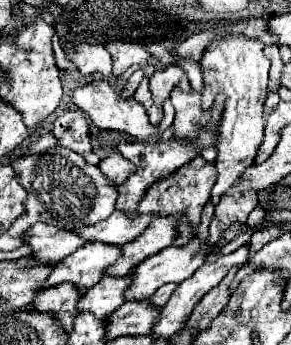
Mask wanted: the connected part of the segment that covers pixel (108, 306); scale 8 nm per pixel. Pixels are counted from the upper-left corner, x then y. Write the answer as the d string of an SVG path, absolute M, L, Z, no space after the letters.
M131 273L125 277L105 275L95 287L83 293L79 311L91 311L99 319L109 317L111 311L119 309L127 301L125 291L131 287L131 277L133 277Z

